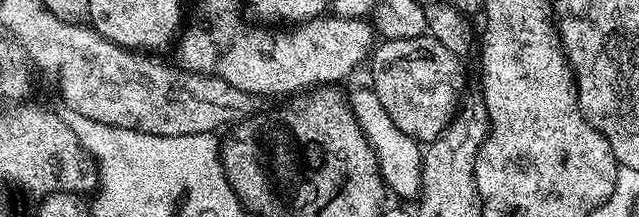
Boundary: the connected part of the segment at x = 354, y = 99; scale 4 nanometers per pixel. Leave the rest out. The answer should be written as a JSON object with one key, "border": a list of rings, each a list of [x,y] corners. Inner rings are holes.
{"border":[[[372,88],[357,89],[347,97],[347,104],[356,117],[367,143],[373,149],[373,158],[377,160],[377,170],[381,172],[381,180],[388,192],[397,197],[416,198],[421,191],[421,154],[422,146],[408,137],[395,123],[391,123],[391,115],[383,111],[383,103],[373,93]]]}

